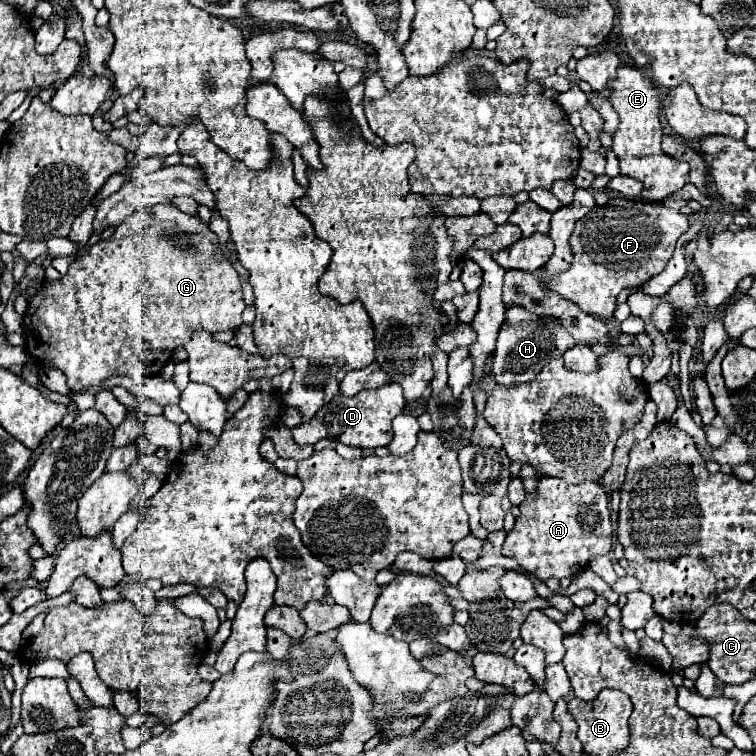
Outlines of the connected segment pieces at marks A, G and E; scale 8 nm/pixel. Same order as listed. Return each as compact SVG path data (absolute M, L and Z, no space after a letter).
M542 476L536 492L526 494L518 508L520 516L506 534L502 554L516 560L528 574L542 582L548 578L574 576L584 570L592 558L606 556L612 550L608 496L600 482L566 484L558 478Z
M160 202L156 206L150 206L148 210L138 210L130 214L120 226L116 226L114 234L106 242L98 242L92 246L84 256L78 256L68 272L58 282L44 282L42 288L28 300L28 310L24 314L24 336L26 336L26 352L38 360L38 362L50 362L56 368L60 368L66 378L68 386L72 390L82 390L86 386L98 386L108 376L128 376L128 378L144 378L144 376L156 376L160 374L162 366L172 358L174 348L190 340L190 334L194 330L206 330L206 332L220 332L220 330L236 330L242 324L242 310L246 308L242 290L240 290L240 276L228 264L228 260L222 256L218 248L218 240L214 232L200 222L198 216L184 214L176 210L170 202Z
M620 64L618 78L610 80L608 86L610 86L608 100L620 116L620 124L612 134L614 140L612 152L620 160L620 172L644 182L644 190L642 190L644 200L662 200L672 192L680 190L688 182L688 164L670 158L660 148L664 132L658 114L660 112L658 86L654 84L654 80L650 80L644 68L636 64Z

